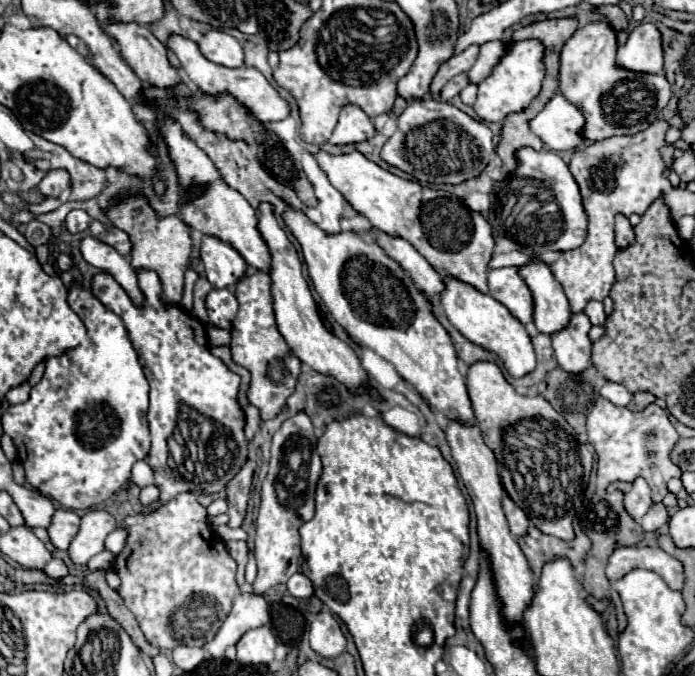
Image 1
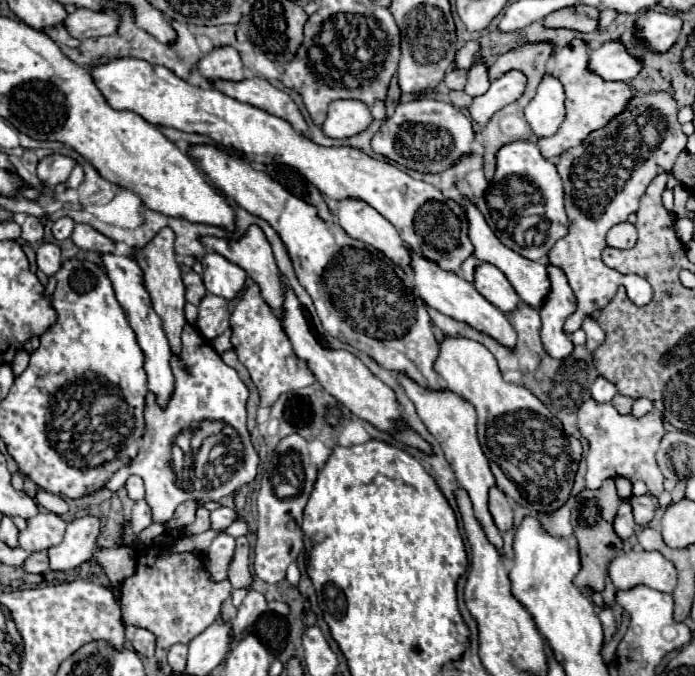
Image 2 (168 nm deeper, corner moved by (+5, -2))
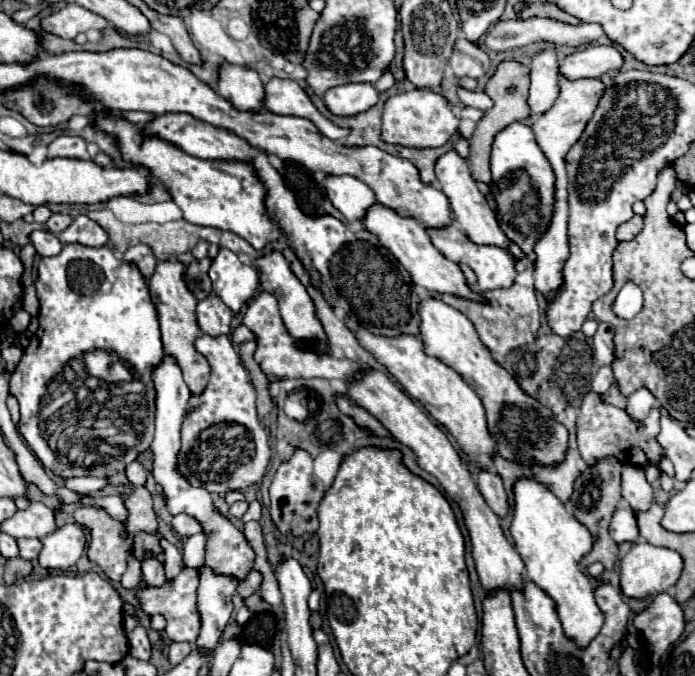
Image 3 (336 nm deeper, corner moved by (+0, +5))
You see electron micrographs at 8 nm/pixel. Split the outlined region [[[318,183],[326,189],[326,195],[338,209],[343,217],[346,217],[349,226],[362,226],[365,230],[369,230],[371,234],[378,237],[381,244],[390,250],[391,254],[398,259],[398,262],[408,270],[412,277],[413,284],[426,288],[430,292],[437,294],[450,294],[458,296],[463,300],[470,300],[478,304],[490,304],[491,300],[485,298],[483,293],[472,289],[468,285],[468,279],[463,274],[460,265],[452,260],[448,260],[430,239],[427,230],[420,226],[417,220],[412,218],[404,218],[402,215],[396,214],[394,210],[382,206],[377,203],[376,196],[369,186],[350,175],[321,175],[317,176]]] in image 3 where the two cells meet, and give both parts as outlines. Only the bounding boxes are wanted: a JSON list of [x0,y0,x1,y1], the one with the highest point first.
[[317,175,377,226],[360,203,491,304]]

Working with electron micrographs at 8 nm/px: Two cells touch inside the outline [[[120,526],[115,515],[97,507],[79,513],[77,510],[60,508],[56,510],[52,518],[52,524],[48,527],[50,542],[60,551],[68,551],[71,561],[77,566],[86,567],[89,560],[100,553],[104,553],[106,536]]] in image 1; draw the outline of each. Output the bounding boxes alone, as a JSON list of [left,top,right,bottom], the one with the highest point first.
[[67,507,120,567],[48,508,81,551]]

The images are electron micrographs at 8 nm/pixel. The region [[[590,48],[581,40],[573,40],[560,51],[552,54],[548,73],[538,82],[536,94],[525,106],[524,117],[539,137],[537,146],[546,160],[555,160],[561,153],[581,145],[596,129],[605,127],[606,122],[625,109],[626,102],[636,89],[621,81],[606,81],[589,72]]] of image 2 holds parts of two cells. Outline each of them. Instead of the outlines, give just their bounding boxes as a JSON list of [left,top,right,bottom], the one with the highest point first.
[[537,40,636,160],[524,73,565,137]]

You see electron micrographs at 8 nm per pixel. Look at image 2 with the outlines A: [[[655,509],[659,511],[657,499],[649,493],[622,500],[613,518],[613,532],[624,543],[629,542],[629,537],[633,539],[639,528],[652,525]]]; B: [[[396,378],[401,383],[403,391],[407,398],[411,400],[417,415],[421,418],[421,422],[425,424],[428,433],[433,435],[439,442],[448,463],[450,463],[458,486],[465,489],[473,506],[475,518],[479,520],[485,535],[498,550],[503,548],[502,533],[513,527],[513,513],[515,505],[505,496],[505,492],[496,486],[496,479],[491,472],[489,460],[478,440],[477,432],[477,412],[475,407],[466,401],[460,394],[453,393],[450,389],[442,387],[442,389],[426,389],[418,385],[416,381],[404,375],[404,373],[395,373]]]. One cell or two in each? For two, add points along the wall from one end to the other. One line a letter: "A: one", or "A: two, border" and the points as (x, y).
A: two, border (629, 499), (629, 507), (634, 522), (639, 527)
B: two, border (495, 486), (491, 486), (488, 489), (486, 503), (493, 524), (501, 534)

